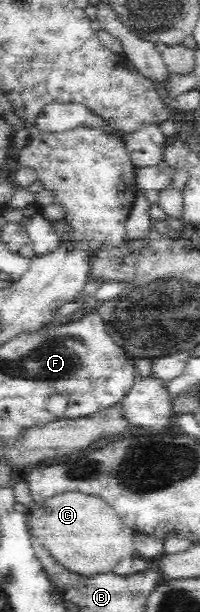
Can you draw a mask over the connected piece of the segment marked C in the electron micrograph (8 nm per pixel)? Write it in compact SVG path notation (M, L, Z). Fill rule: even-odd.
M63 492L46 499L41 505L28 508L27 519L32 540L38 541L66 571L84 575L96 576L107 574L124 560L126 556L135 556L134 536L136 531L128 528L116 512L104 502L101 496L87 495L82 492Z

